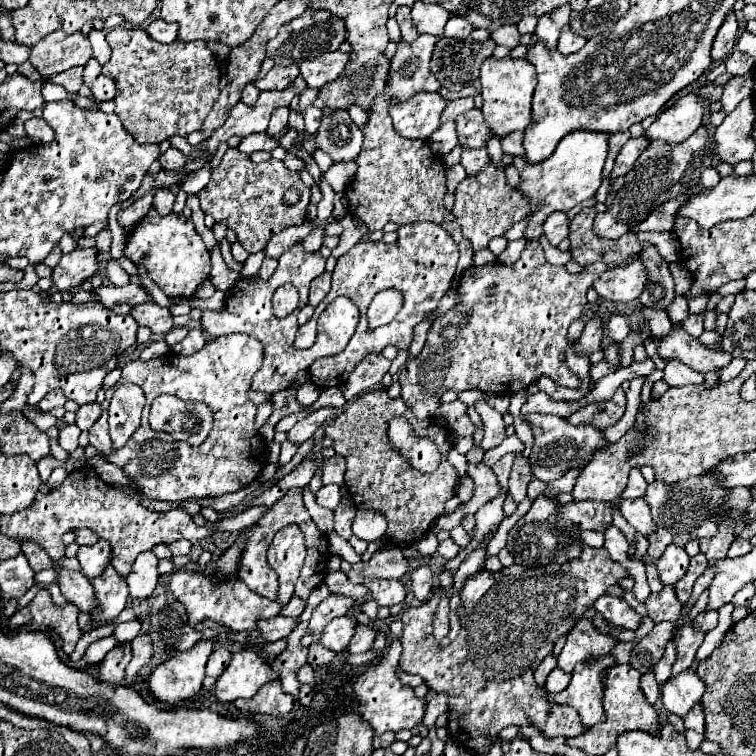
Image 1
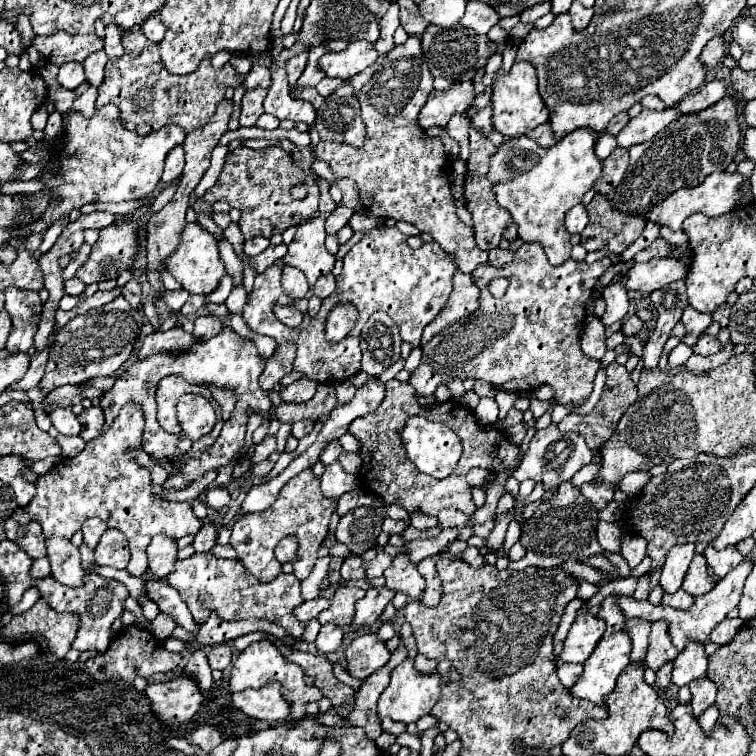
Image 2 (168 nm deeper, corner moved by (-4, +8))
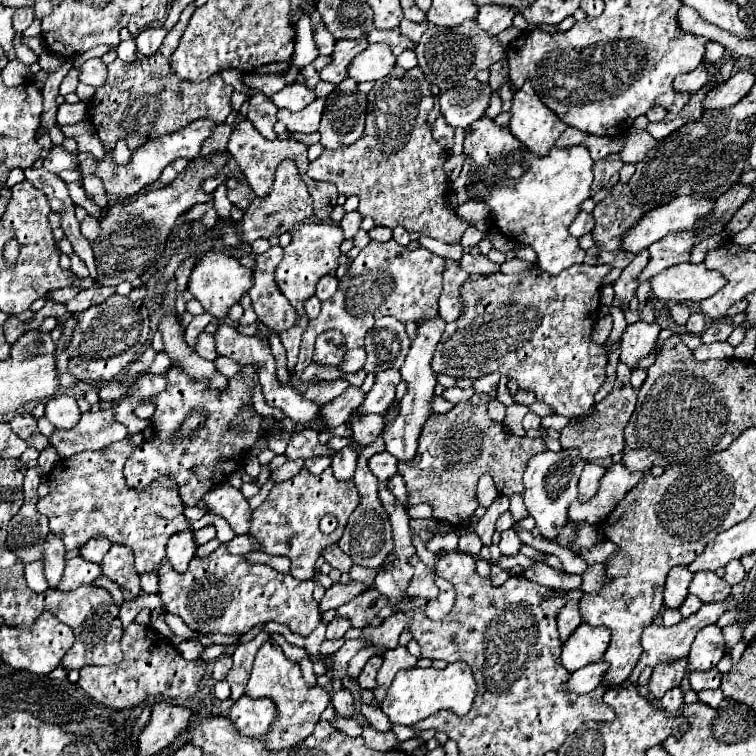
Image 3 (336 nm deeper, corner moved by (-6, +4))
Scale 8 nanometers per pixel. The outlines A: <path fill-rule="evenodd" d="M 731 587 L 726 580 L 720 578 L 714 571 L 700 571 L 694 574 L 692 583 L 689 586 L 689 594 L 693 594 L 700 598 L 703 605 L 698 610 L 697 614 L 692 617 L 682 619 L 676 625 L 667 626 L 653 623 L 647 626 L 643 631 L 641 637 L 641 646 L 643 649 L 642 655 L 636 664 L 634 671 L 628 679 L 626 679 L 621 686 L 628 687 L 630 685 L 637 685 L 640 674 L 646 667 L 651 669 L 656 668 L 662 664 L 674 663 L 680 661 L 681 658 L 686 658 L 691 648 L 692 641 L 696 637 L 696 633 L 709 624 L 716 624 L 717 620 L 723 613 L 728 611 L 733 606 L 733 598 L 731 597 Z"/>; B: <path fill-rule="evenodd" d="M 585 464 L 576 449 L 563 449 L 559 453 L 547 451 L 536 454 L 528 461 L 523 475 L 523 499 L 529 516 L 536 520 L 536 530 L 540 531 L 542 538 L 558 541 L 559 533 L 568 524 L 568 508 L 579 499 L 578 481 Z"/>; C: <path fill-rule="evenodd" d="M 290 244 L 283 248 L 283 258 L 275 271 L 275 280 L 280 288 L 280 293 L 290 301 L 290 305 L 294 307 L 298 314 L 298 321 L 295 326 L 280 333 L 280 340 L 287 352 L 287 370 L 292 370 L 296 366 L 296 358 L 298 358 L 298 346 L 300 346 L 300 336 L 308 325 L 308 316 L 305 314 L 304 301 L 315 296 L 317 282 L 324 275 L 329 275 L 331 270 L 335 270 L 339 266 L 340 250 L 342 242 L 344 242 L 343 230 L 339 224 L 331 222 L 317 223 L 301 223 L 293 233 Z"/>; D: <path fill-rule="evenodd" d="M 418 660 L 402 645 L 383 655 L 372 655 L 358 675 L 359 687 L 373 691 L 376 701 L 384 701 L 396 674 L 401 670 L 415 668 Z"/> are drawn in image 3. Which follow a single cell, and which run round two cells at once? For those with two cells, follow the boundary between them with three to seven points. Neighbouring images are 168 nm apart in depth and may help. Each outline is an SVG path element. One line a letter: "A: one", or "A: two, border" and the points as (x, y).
A: two, border (730, 597), (720, 601), (703, 603)
B: one
C: one
D: two, border (383, 655), (381, 666), (377, 670), (376, 686), (373, 691)

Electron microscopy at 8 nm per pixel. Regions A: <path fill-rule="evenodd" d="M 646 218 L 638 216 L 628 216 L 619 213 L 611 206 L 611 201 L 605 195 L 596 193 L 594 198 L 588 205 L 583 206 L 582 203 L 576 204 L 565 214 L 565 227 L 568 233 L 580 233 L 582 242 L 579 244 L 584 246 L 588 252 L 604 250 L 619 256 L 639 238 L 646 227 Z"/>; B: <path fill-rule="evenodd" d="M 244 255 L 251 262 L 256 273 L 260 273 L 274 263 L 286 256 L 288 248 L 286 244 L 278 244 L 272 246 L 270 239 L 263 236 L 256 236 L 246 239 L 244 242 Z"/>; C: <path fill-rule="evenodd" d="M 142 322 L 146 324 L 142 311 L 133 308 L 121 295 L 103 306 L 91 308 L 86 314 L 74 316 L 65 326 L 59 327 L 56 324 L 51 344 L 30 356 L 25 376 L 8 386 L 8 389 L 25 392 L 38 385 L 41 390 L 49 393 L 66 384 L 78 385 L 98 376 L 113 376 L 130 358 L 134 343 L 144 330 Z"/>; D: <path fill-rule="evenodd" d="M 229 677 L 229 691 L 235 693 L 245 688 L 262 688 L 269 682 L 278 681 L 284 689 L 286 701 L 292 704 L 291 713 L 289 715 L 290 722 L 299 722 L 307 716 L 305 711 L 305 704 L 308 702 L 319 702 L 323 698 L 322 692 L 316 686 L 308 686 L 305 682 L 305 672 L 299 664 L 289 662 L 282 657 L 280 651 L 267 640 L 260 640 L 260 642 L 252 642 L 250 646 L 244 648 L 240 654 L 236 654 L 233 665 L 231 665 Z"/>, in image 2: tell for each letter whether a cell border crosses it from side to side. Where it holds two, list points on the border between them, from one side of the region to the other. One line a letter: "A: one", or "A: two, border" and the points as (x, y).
A: two, border (585, 207), (588, 221), (581, 230), (581, 233)
B: two, border (271, 245), (268, 245), (260, 253), (248, 258)
C: two, border (48, 346), (43, 374), (38, 384)
D: one

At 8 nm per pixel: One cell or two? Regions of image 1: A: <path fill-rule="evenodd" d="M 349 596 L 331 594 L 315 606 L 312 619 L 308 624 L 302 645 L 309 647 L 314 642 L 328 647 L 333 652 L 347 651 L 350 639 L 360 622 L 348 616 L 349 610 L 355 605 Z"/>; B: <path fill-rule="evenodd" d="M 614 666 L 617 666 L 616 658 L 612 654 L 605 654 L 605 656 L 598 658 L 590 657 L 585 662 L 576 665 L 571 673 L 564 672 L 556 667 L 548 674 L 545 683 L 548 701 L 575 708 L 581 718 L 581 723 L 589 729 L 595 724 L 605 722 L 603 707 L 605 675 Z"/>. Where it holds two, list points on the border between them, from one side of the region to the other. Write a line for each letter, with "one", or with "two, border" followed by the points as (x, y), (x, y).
A: two, border (347, 615), (340, 615), (331, 620), (324, 627), (318, 639), (319, 641)
B: two, border (571, 673), (566, 687), (557, 692), (547, 693)

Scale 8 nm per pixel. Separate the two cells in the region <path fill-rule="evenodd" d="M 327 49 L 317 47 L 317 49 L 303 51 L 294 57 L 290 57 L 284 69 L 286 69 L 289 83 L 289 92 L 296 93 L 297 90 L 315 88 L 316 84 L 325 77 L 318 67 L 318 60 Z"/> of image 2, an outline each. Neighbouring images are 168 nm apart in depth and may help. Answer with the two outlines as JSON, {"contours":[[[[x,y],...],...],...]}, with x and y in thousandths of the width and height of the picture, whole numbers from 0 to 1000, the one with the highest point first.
{"contours":[[[[427,62],[406,67],[407,79],[399,99],[394,102],[389,112],[382,112],[385,124],[392,123],[393,119],[417,116],[418,111],[430,102],[426,93],[421,89],[421,79],[430,69],[433,69],[433,65],[427,65]]],[[[403,66],[398,69],[398,71],[384,75],[380,79],[378,86],[376,86],[376,91],[378,91],[382,112],[389,112],[393,108],[394,102],[397,102],[402,94],[406,79],[407,71]]]]}

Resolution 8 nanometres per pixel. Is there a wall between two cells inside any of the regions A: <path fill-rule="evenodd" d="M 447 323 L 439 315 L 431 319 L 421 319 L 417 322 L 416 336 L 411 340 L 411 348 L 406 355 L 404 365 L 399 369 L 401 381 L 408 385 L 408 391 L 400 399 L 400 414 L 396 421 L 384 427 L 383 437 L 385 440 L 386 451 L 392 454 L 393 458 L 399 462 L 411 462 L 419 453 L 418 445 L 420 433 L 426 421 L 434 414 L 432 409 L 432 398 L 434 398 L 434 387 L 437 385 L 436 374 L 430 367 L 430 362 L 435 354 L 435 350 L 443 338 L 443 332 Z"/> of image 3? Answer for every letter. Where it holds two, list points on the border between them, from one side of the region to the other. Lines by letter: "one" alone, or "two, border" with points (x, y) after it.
A: one

